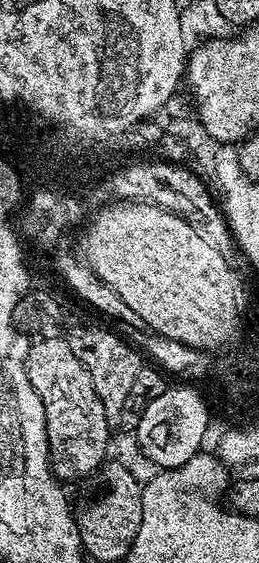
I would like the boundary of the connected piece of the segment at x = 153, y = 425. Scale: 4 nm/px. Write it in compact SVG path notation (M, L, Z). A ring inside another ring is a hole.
M166 386L164 393L155 397L141 411L141 420L135 432L141 451L157 469L181 467L202 450L201 442L209 431L209 407L196 391L196 386Z

